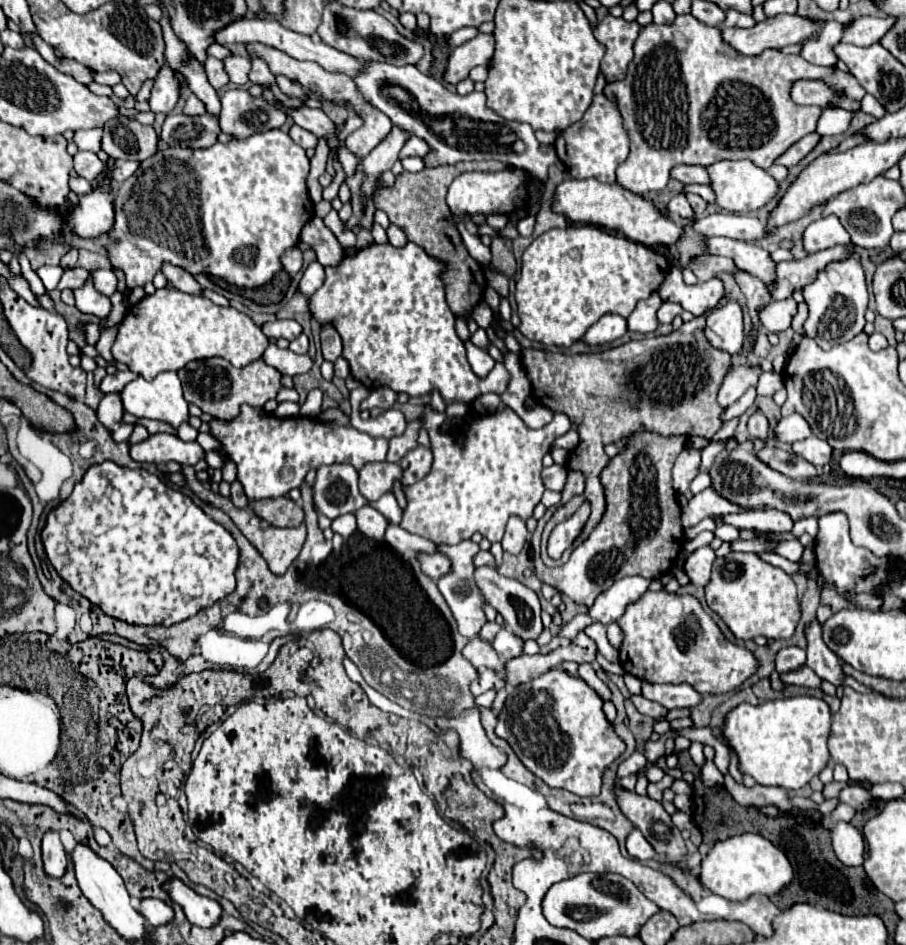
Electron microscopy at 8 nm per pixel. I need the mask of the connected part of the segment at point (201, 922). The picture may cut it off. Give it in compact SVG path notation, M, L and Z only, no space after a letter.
M172 878L164 888L170 892L172 902L180 904L186 912L186 918L200 928L212 928L222 920L222 906L216 900L196 894L182 880Z

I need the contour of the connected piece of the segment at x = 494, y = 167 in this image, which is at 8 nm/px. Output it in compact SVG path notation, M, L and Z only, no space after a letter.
M484 160L484 162L458 162L452 166L438 166L430 170L426 168L416 174L402 172L396 178L394 188L380 188L374 194L374 206L386 212L390 222L402 228L410 242L422 246L432 258L446 262L446 274L442 274L442 282L446 282L446 302L456 316L470 314L472 308L482 300L486 280L484 280L482 266L468 254L456 226L446 222L446 216L452 216L452 212L446 206L446 190L450 182L462 172L470 172L470 170L498 172L504 168L506 166L498 160Z

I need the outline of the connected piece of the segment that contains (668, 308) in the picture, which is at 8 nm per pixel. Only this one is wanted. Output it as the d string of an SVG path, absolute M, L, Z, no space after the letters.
M664 302L662 304L662 308L658 310L658 320L662 322L662 324L670 324L676 316L680 316L682 314L682 308L678 306L678 304L674 304L674 302Z

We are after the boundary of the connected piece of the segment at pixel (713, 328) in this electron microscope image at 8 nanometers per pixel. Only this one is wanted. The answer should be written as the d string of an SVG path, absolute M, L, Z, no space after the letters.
M728 300L726 306L716 308L708 316L706 338L712 346L726 350L736 356L742 350L744 326L742 326L742 308L736 300Z

